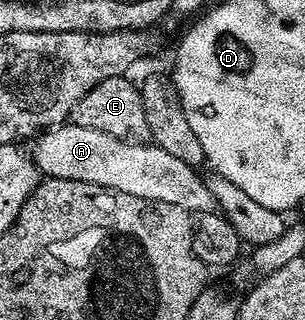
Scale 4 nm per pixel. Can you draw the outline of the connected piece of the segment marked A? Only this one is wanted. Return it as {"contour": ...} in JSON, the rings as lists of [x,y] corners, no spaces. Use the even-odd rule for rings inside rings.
{"contour":[[[73,121],[43,130],[34,141],[32,158],[43,176],[51,179],[88,181],[101,187],[110,187],[114,191],[132,193],[136,197],[168,201],[172,205],[180,205],[191,213],[215,210],[216,202],[212,193],[208,193],[205,178],[201,174],[198,176],[198,171],[193,166],[180,161],[180,157],[172,157],[172,153],[164,153],[162,147],[155,147],[149,142],[121,139],[115,135],[100,133],[100,129],[81,127]]]}

